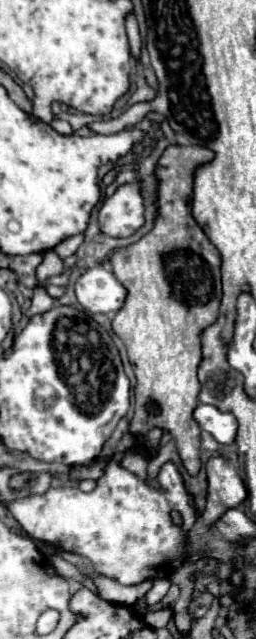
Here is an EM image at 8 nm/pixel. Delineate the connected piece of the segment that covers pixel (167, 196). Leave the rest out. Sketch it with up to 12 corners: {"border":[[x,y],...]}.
{"border":[[201,145],[159,157],[153,229],[111,255],[129,431],[199,473],[201,333],[221,257],[191,215]]}

